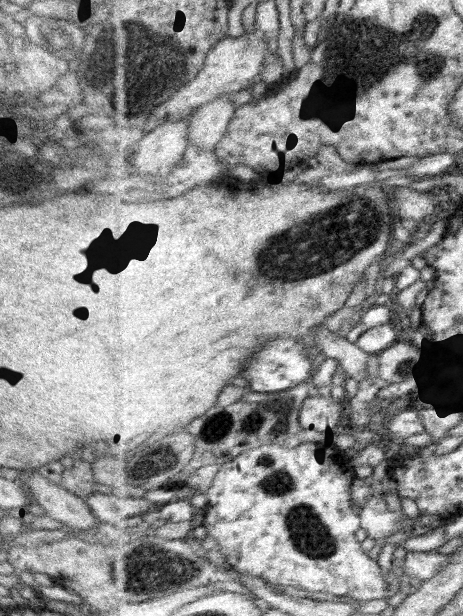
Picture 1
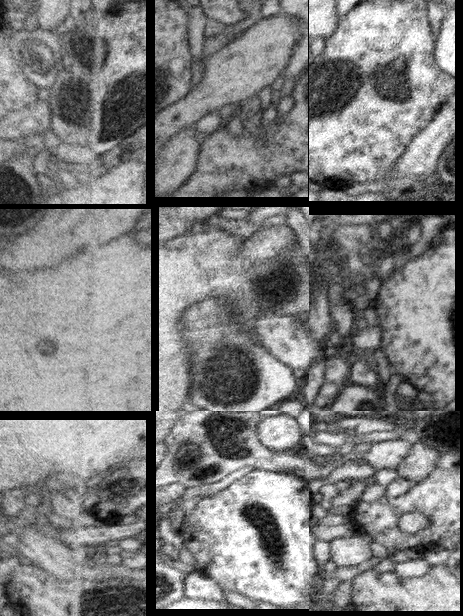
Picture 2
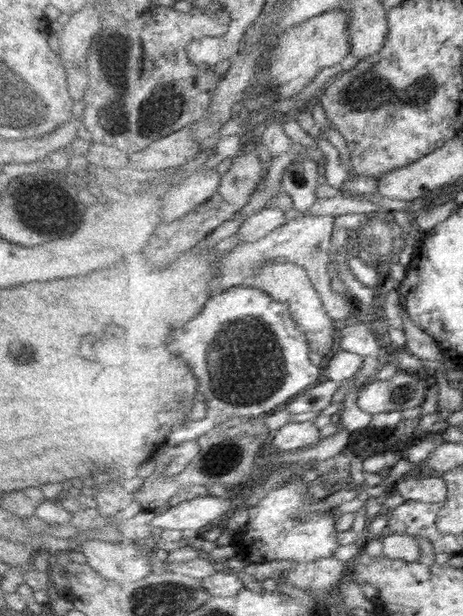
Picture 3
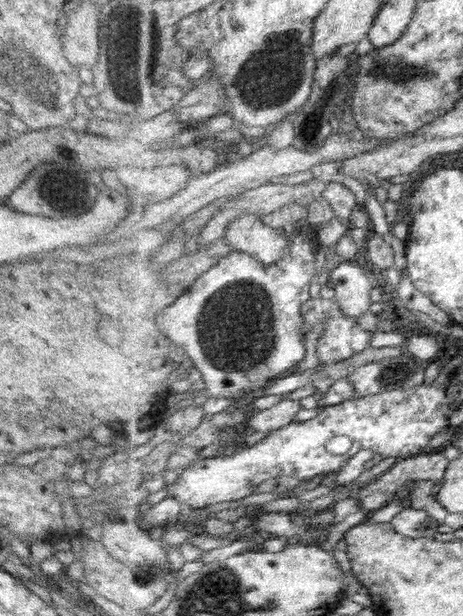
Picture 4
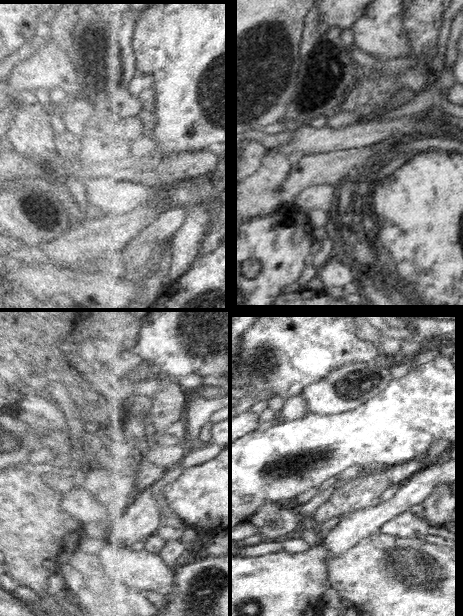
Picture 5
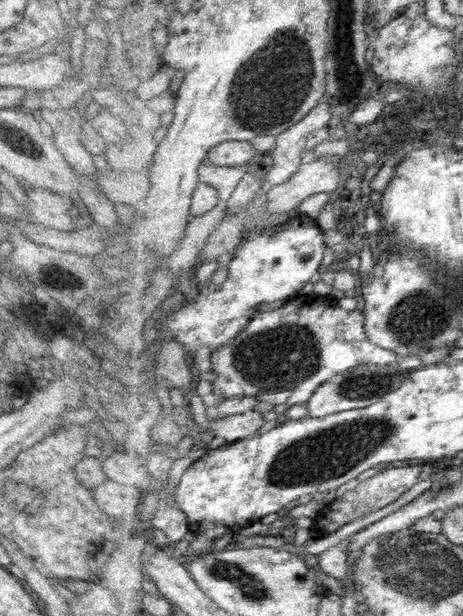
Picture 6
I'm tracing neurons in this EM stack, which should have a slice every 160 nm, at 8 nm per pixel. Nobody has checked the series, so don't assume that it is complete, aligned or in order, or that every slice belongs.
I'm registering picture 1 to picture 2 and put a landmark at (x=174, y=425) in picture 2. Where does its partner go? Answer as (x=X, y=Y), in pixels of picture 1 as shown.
(x=202, y=407)

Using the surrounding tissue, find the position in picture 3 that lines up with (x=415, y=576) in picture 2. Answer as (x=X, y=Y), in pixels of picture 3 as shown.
(x=459, y=574)

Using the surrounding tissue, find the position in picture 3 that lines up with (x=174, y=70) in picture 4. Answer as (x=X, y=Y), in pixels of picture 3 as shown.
(x=164, y=98)

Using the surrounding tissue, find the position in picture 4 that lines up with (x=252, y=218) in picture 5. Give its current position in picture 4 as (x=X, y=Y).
(x=266, y=220)

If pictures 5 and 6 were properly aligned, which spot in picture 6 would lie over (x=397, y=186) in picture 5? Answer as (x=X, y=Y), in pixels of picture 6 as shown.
(x=413, y=195)

